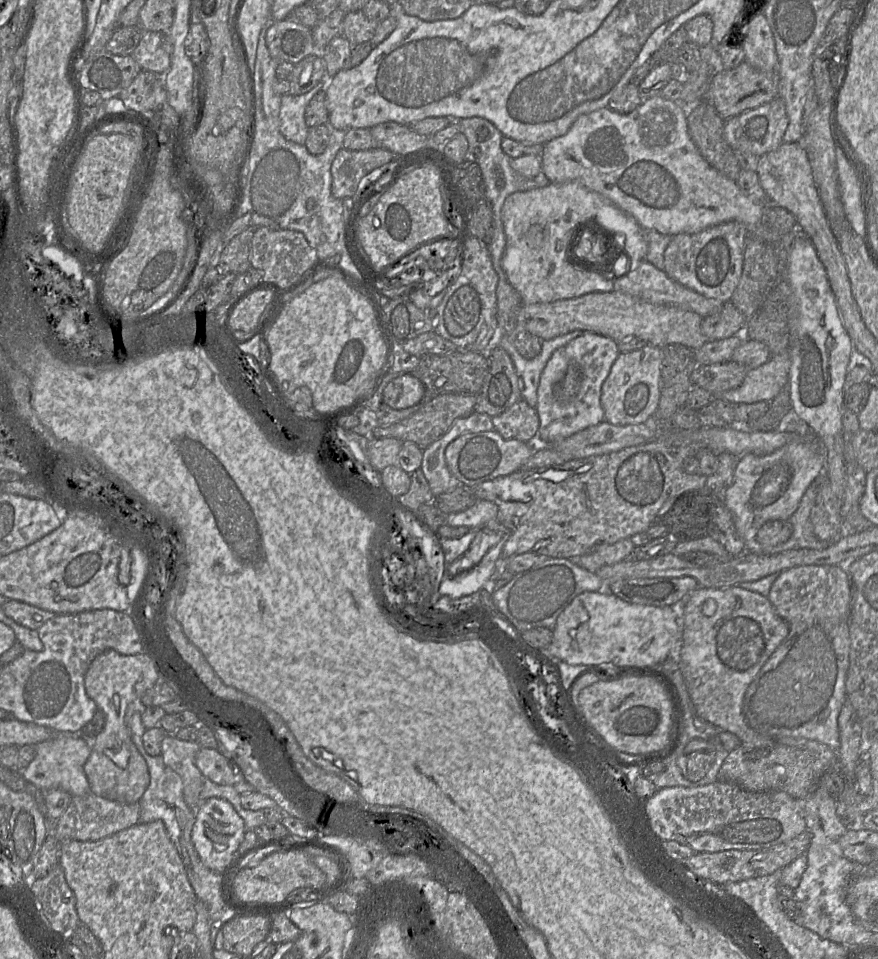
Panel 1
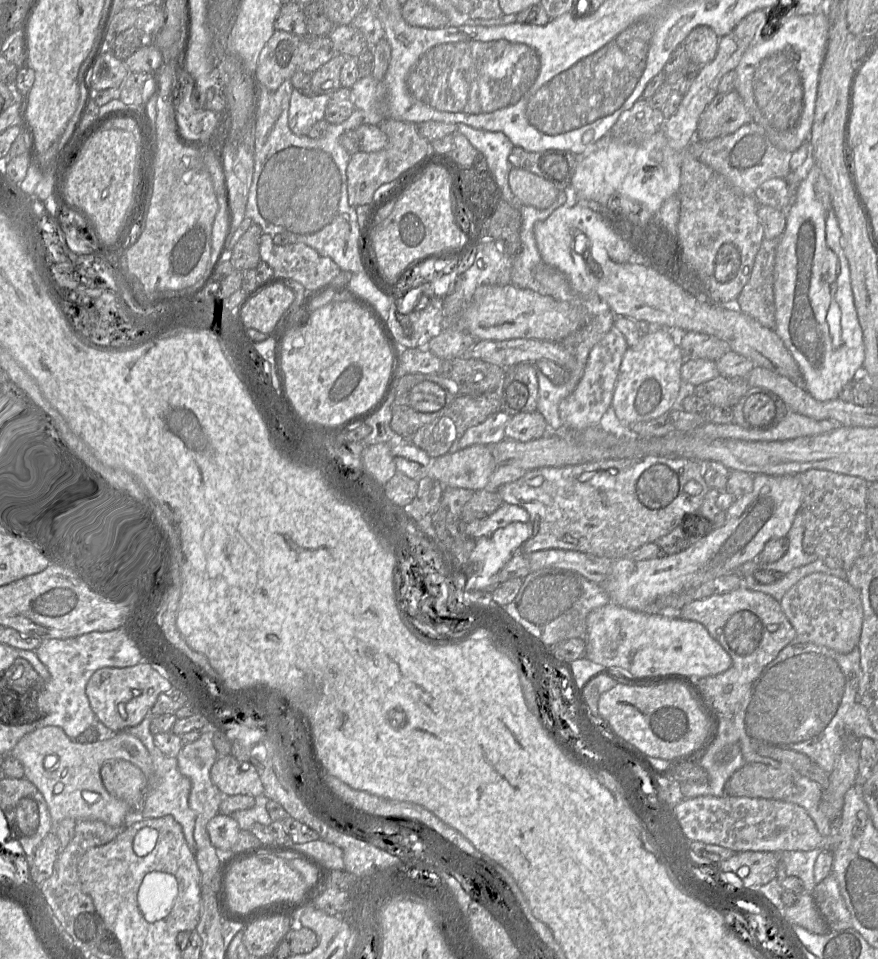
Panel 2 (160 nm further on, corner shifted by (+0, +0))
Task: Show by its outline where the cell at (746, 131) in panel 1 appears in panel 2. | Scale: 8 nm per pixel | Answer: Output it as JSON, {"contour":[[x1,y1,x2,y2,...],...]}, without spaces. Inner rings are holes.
{"contour":[[752,121,729,135,708,141,694,139,689,150,699,161,727,178,746,195,754,195,756,189,769,179,786,179,791,172,791,153,774,146,763,127]]}

